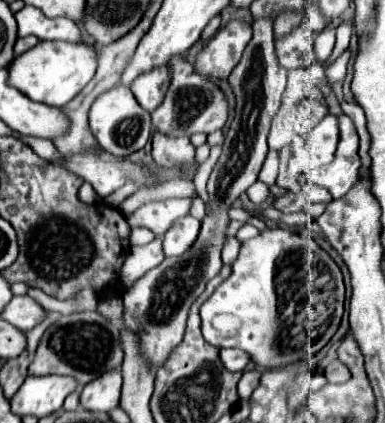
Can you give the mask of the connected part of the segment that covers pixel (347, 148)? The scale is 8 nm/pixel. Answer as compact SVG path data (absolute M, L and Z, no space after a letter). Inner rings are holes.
M346 114L340 116L340 128L342 140L338 144L336 156L330 164L320 168L316 176L316 184L328 188L334 198L342 198L354 186L354 180L358 180L358 170L362 166L358 156L358 132Z

